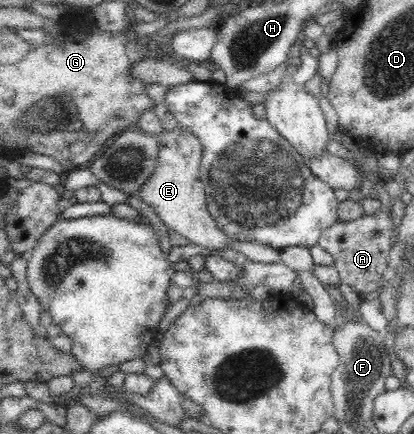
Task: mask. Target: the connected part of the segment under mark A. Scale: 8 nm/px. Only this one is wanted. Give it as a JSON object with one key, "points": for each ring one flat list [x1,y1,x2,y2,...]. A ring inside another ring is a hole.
{"points":[[389,207,386,210,379,208,373,215,364,213,362,217,349,222,339,221,323,231,316,244,333,257,334,263,331,267,340,275,342,286,356,291,362,302,367,295,378,290,383,272,387,269,390,248,396,235,392,219,391,207]]}

